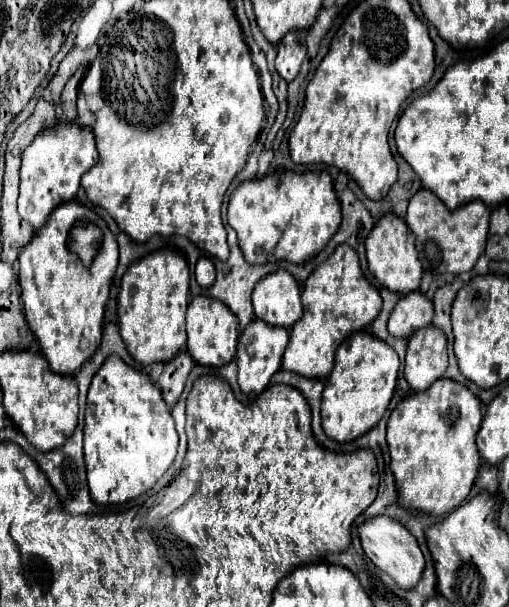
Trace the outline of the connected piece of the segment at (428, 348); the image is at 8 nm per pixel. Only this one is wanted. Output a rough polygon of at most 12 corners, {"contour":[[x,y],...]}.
{"contour":[[433,324],[407,346],[405,380],[425,390],[447,370],[447,338]]}

